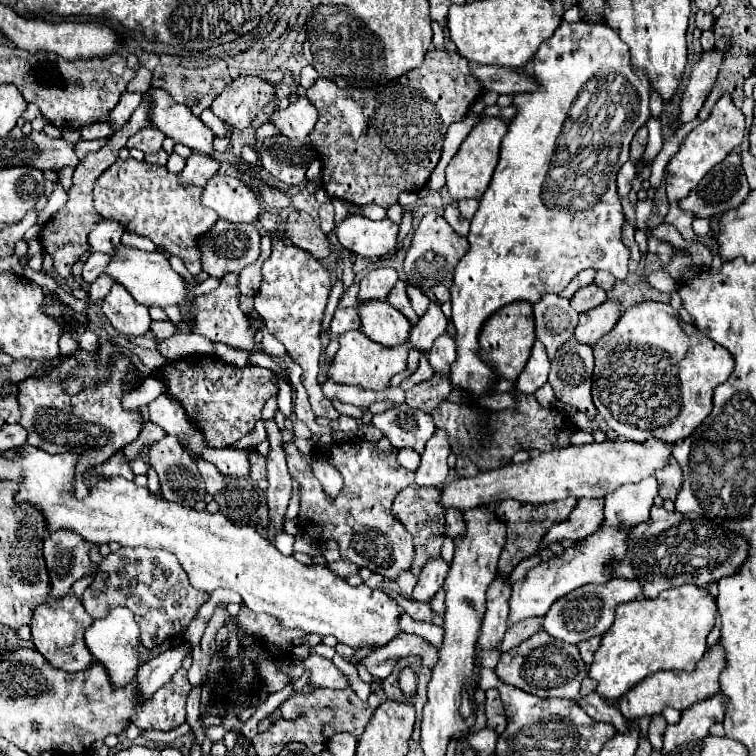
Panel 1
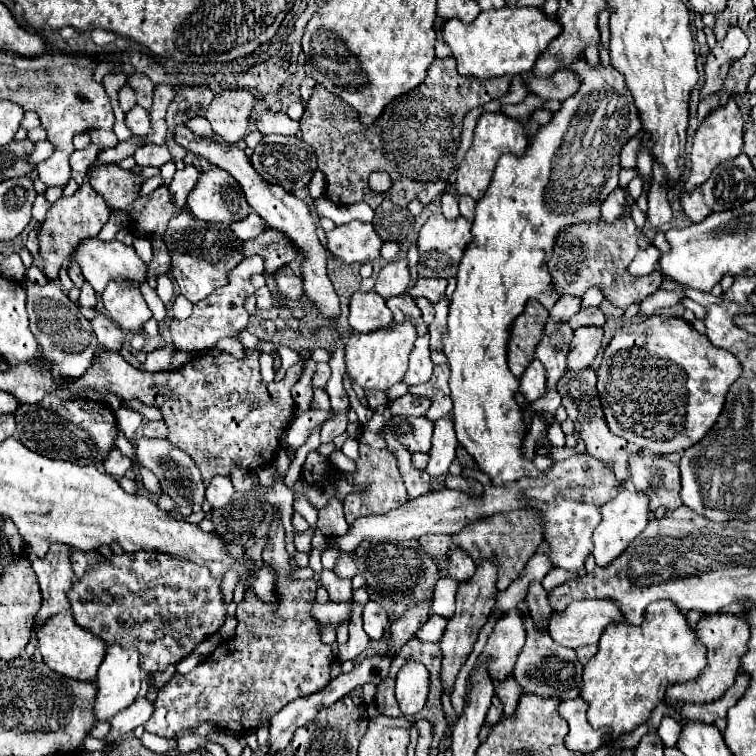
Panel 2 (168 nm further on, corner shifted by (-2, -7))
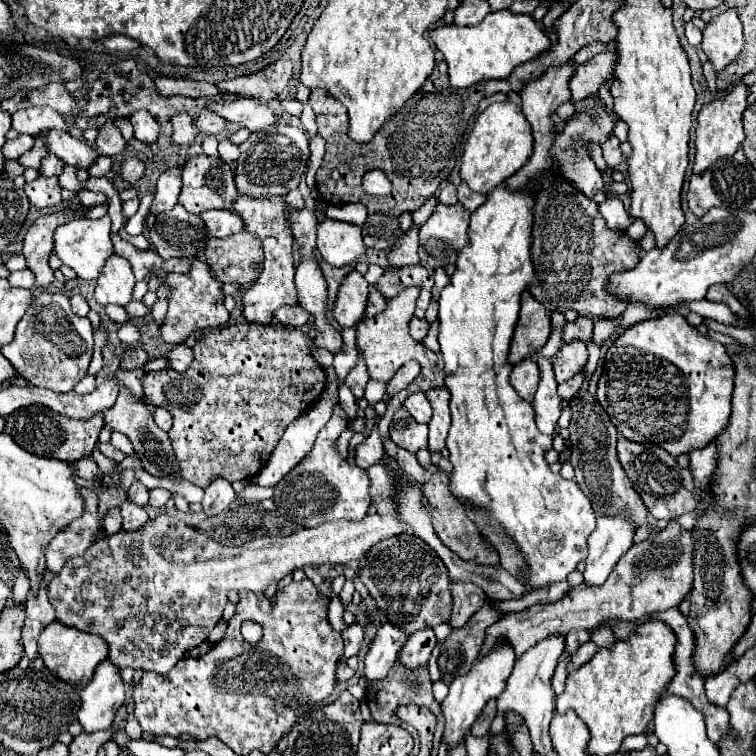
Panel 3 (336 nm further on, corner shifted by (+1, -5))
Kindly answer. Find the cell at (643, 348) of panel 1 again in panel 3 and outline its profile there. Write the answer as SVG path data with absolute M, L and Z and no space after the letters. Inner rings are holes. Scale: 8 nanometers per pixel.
M667 311L653 319L631 325L615 339L605 355L597 399L623 437L635 443L663 447L667 453L677 457L707 447L707 443L711 443L711 439L715 439L723 427L727 427L733 379L735 369L727 349L721 343L699 335L699 331L691 327L677 311Z

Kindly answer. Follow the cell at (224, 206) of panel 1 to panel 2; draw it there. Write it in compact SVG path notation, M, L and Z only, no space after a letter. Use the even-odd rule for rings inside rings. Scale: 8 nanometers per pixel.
M216 167L202 173L186 205L196 219L216 223L242 221L250 213L250 205L240 185L234 181L234 177Z

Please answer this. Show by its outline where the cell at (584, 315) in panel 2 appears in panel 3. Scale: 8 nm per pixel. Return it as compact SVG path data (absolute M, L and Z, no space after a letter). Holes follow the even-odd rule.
M577 317L575 321L571 321L563 327L563 343L571 343L571 341L589 343L591 335L593 335L591 331L593 331L593 319Z

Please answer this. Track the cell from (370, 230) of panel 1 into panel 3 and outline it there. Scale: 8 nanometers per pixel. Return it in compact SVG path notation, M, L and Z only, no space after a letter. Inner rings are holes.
M327 217L317 229L317 251L329 265L343 267L365 255L367 247L361 237L361 227Z

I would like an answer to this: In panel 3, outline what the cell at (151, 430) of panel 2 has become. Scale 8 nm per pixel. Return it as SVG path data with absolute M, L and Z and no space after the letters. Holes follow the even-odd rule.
M155 409L155 423L163 429L163 431L169 431L171 429L171 413L167 409Z

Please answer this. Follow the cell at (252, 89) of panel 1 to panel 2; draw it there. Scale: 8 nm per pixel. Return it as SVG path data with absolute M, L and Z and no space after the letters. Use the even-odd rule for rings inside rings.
M224 89L208 105L204 117L212 123L216 137L228 143L236 143L246 135L254 101L256 99L250 89Z

